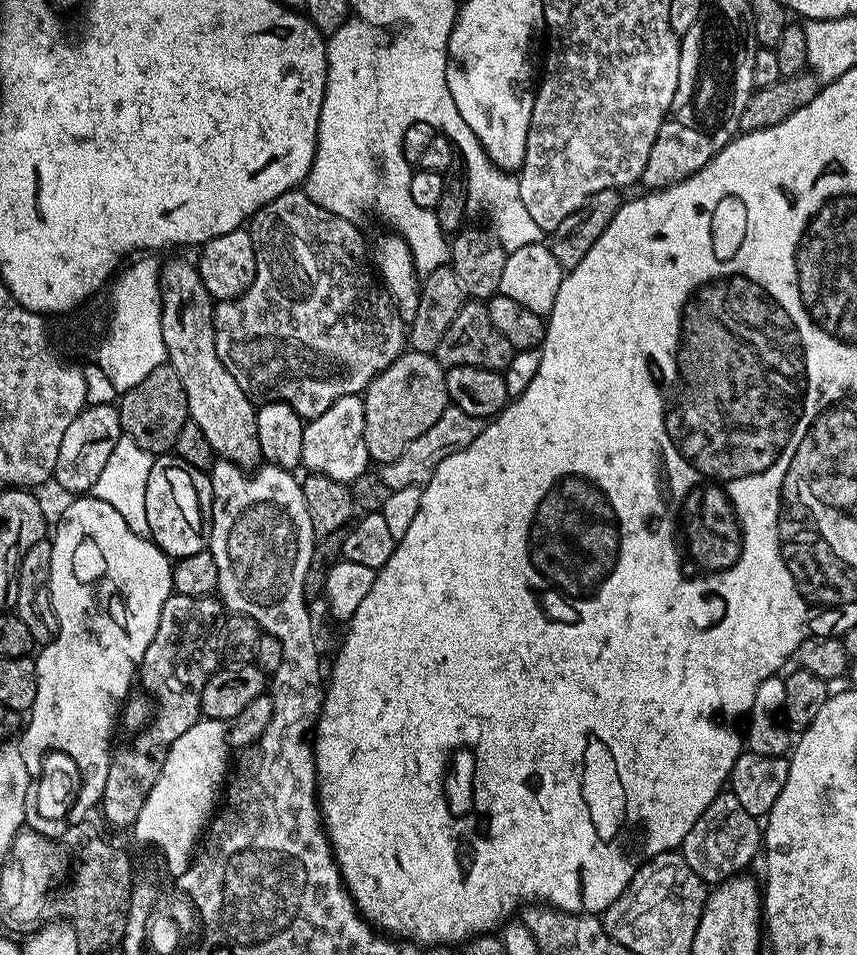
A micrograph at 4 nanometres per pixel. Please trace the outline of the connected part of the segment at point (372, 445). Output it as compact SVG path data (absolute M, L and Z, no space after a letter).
M406 350L397 360L390 362L362 393L364 401L364 437L369 461L383 466L394 462L414 438L426 434L450 406L446 390L445 368L427 352Z

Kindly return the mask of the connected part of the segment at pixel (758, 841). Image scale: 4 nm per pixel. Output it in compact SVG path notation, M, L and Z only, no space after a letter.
M731 790L718 793L714 802L702 810L702 818L690 826L682 845L682 853L690 870L708 886L715 886L732 876L741 875L752 859L762 852L762 824L757 817L746 814Z

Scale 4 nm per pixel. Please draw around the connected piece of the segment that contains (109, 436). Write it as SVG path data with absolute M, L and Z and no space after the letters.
M89 403L84 411L78 414L78 418L70 422L66 434L62 437L62 446L58 449L54 484L64 492L72 492L71 494L91 493L121 435L119 407L115 403Z

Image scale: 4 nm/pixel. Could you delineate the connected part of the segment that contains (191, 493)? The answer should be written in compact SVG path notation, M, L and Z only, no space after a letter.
M160 454L152 461L149 481L146 482L146 519L150 524L150 539L170 558L198 554L208 547L212 527L212 482L203 468L190 466L175 454Z

